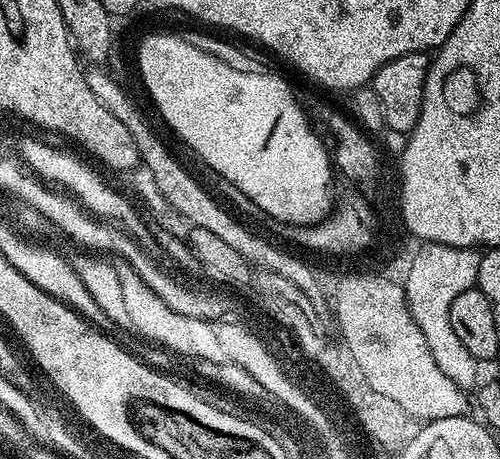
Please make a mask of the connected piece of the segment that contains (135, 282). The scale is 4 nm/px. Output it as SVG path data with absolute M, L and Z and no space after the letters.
M116 259L114 266L118 273L118 282L122 284L122 297L126 304L126 313L130 313L132 322L131 330L137 331L144 339L152 343L161 343L172 351L177 351L180 357L204 358L205 361L214 361L218 365L229 362L228 353L224 342L221 342L219 330L213 324L206 321L198 321L194 317L182 317L182 313L174 313L174 309L166 306L162 297L157 297L154 292L145 285L142 277L126 265L126 261Z

